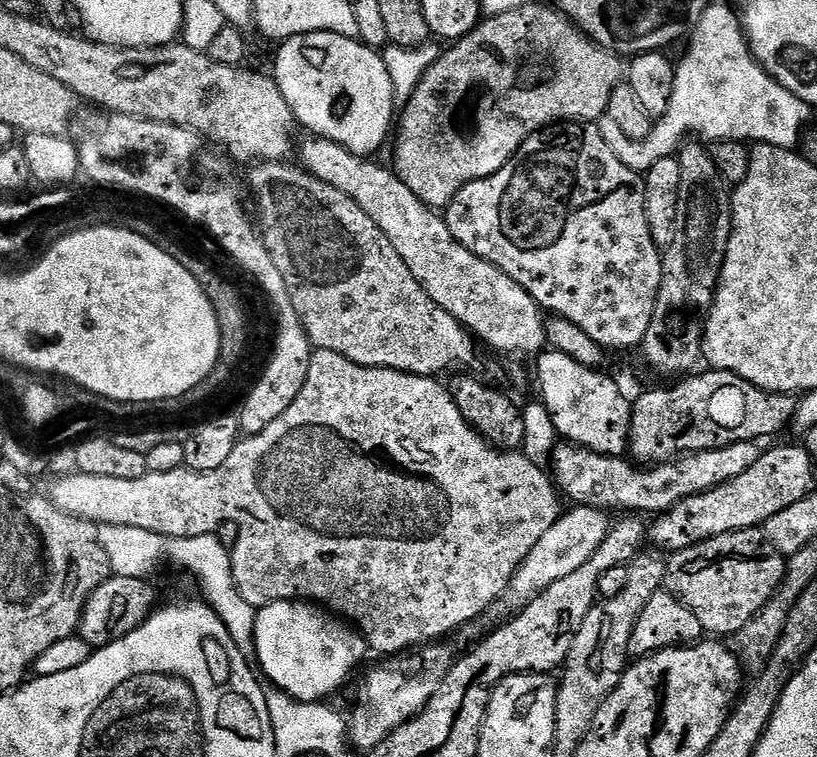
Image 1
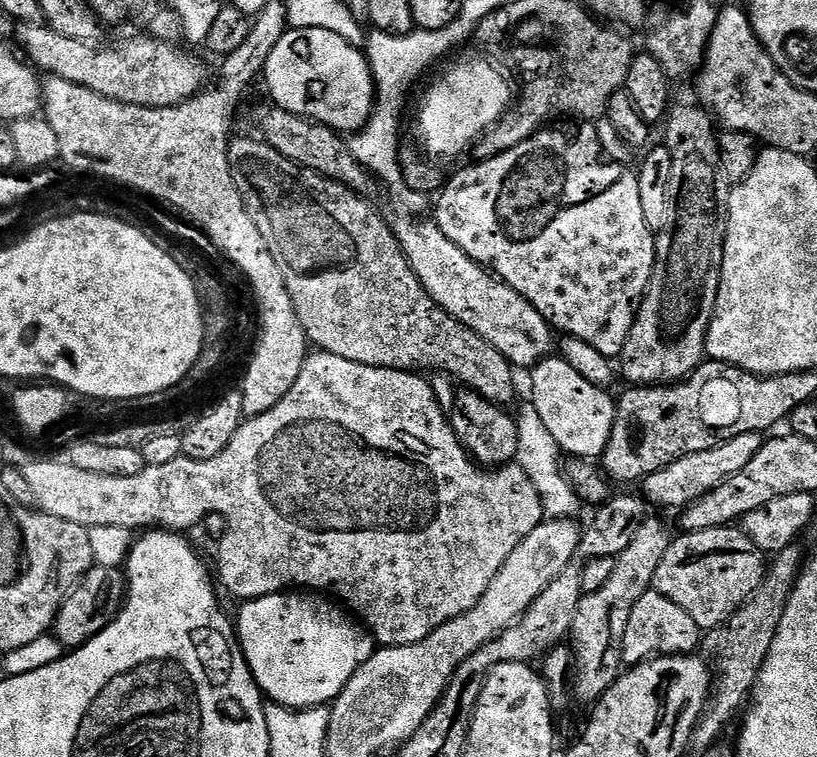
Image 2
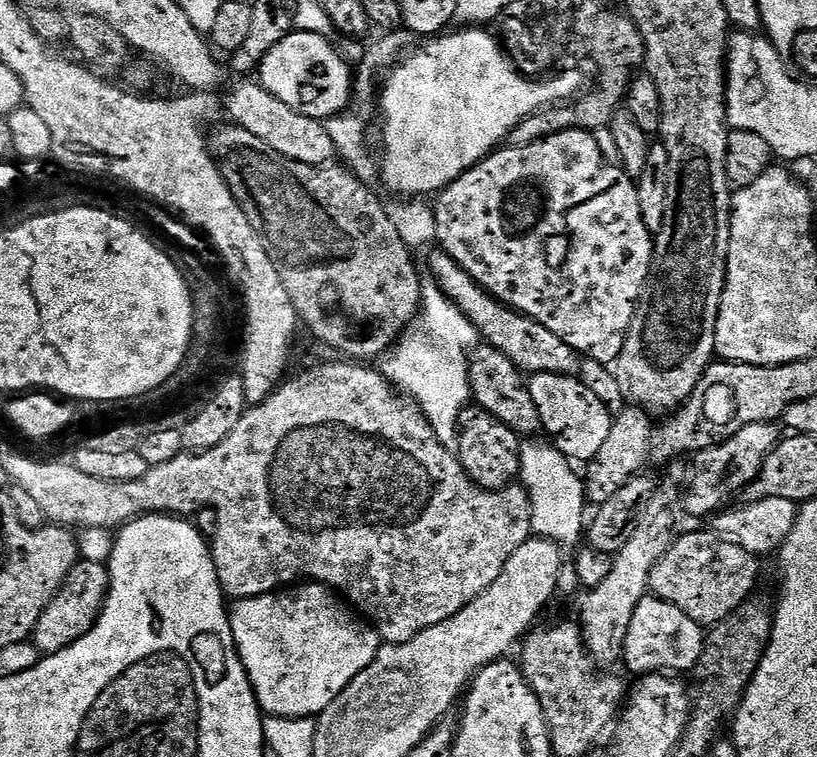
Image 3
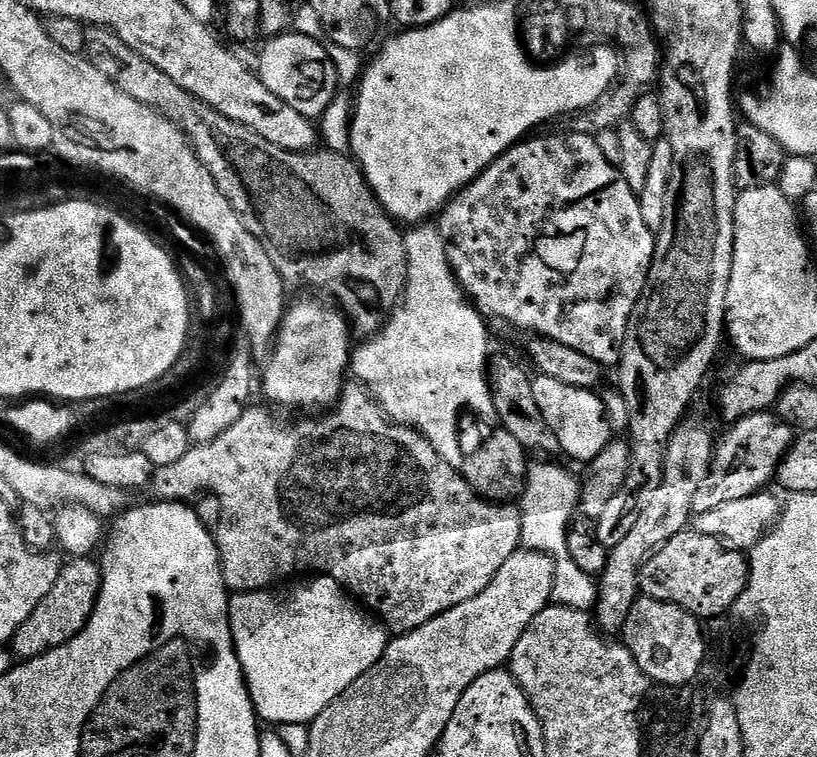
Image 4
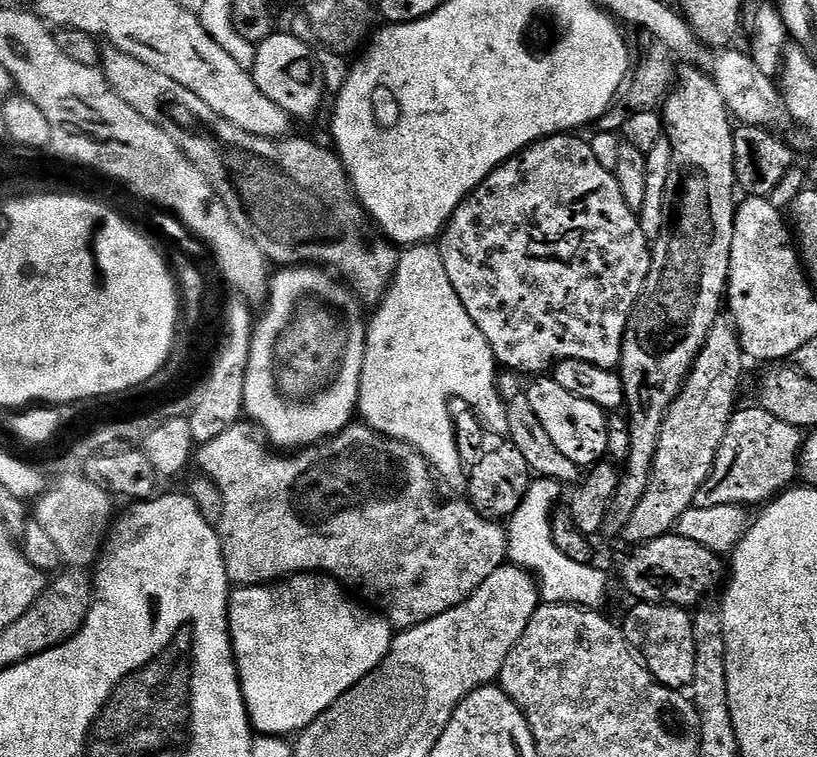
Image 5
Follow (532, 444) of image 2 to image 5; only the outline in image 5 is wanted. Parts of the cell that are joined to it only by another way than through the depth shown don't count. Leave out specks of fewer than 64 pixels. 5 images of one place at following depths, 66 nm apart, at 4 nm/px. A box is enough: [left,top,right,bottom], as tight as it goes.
[507,478,608,609]

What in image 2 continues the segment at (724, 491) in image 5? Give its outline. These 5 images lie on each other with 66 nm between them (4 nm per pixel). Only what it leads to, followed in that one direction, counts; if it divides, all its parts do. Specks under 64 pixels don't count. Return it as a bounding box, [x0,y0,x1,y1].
[642,432,765,510]

